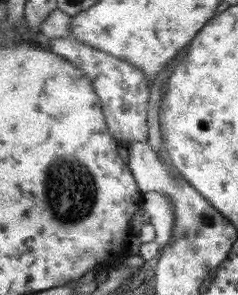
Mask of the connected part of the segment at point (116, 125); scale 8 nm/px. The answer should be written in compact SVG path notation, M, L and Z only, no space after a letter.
M73 36L69 38L52 38L51 52L65 58L71 66L79 68L83 76L91 82L93 90L99 97L101 112L105 117L110 133L116 140L122 140L127 144L128 150L134 142L145 142L148 140L148 100L150 97L150 87L143 71L129 62L110 56L95 47L87 46L79 42Z

